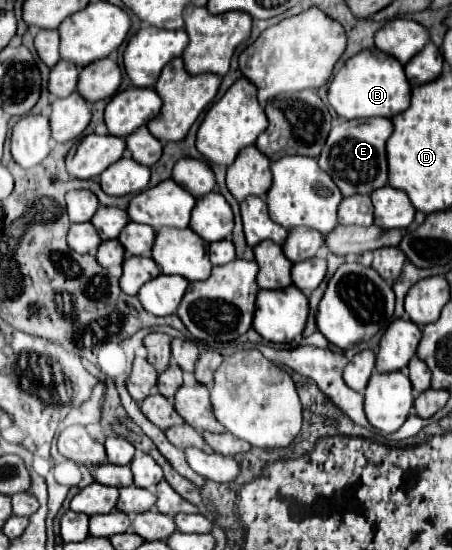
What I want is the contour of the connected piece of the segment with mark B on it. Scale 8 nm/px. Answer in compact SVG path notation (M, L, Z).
M365 49L351 59L333 75L329 83L329 103L337 115L345 119L363 117L395 117L411 105L411 85L405 77L403 65L395 57L387 57L377 49Z

